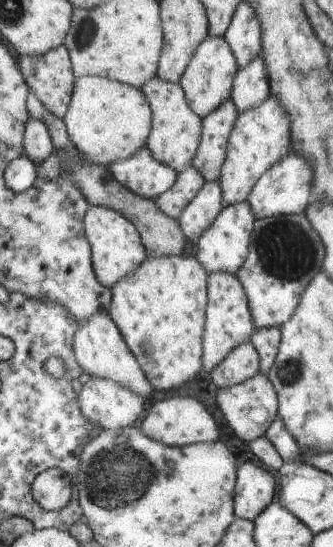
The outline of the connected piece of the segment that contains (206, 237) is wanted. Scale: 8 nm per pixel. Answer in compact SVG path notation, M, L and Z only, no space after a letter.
M247 201L225 205L215 217L215 221L207 227L207 231L201 233L196 242L196 259L207 274L217 271L236 274L247 259L251 233L256 221L254 215Z

